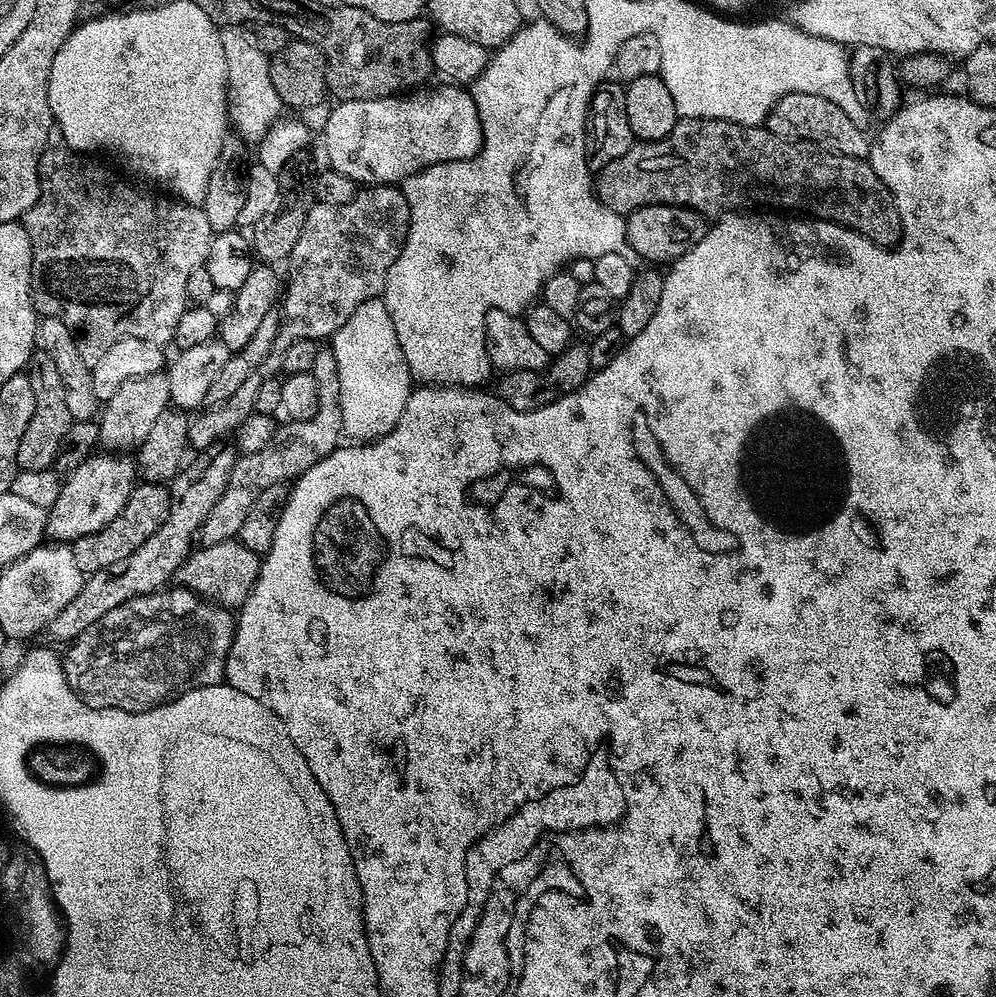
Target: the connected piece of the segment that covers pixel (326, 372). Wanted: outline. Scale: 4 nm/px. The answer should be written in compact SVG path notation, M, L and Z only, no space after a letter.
M331 350L317 351L311 374L318 386L318 410L308 420L288 420L277 427L272 440L258 454L241 455L236 465L230 470L230 478L226 482L226 490L214 499L214 510L206 518L198 533L199 543L212 547L227 540L236 540L242 530L242 522L246 522L246 514L250 514L250 506L266 490L266 486L274 486L295 481L310 466L314 466L322 458L326 458L335 448L341 447L344 427L342 426L342 406L340 405L340 387L338 386L338 364L334 362Z

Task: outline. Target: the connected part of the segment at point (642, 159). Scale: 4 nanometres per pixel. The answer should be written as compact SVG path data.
M677 119L674 130L666 138L633 143L632 148L622 154L622 158L614 158L614 162L599 169L594 180L594 191L606 206L610 206L610 210L621 214L633 212L642 206L659 204L693 208L708 218L740 214L745 210L787 210L792 214L807 214L817 220L829 220L843 228L852 228L884 248L899 244L904 236L904 223L892 191L882 182L867 159L840 156L807 140L785 140L764 126L751 128L729 120Z

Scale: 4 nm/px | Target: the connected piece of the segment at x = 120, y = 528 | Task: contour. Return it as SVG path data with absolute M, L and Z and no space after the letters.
M137 483L128 495L126 506L122 506L122 514L118 514L114 522L102 526L102 530L94 534L71 541L70 547L74 562L78 562L78 570L85 574L108 572L115 564L122 563L130 554L134 554L134 550L138 550L138 546L142 546L142 542L146 542L146 538L150 538L150 534L158 530L158 526L162 526L169 510L170 492L165 485Z

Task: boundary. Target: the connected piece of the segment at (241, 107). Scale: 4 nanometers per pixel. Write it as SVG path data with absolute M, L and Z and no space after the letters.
M224 26L219 29L222 54L226 54L226 78L228 79L228 119L231 127L244 140L259 142L276 121L281 119L282 96L276 83L270 78L270 58L257 51L246 38L240 26Z

